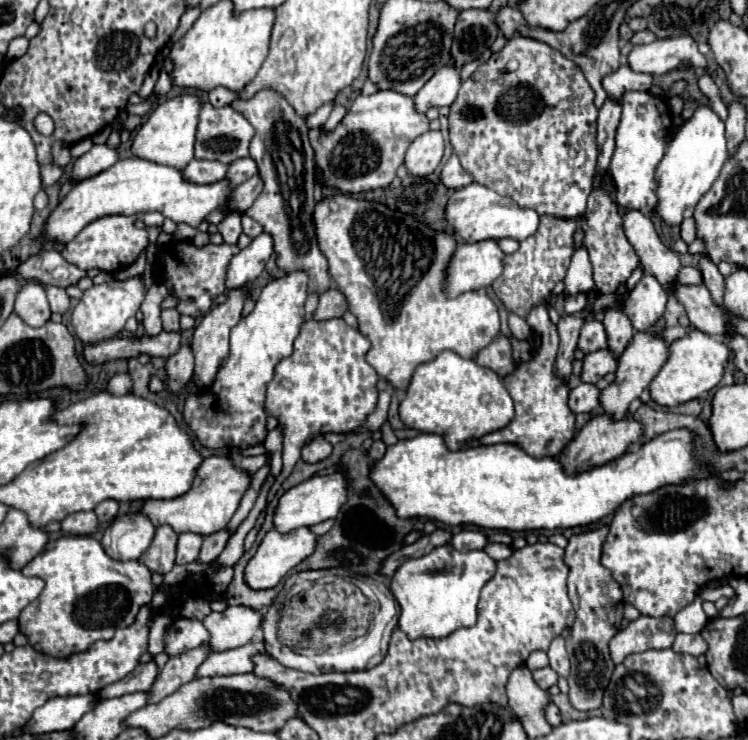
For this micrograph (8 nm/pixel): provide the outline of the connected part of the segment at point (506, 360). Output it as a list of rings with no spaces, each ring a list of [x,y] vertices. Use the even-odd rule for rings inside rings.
[[[498,334],[488,346],[484,346],[478,352],[476,362],[480,366],[494,370],[498,376],[506,376],[508,372],[512,372],[514,358],[512,358],[512,348],[510,348],[508,338],[504,334]]]

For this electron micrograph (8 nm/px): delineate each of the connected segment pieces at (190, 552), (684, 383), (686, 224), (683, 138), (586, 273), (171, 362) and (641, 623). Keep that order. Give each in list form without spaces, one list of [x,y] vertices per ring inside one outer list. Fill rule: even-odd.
[[[192,532],[180,534],[176,564],[188,564],[188,562],[198,560],[200,548],[202,548],[202,536],[200,534],[192,534]]]
[[[692,330],[684,338],[672,342],[672,356],[668,356],[668,364],[664,364],[664,368],[652,380],[650,396],[654,402],[668,408],[700,398],[704,392],[710,392],[722,380],[722,374],[730,360],[732,350],[722,338],[704,334],[700,330]]]
[[[688,218],[688,220],[684,220],[680,224],[680,236],[682,236],[682,240],[686,244],[690,244],[690,242],[696,240],[696,226],[694,226],[694,220],[692,218]]]
[[[698,104],[694,114],[676,132],[668,152],[658,164],[658,216],[670,226],[678,226],[684,218],[692,216],[692,208],[712,188],[726,160],[728,150],[724,138],[724,122],[708,104]]]
[[[584,246],[574,252],[566,278],[564,278],[564,284],[566,284],[564,294],[580,294],[580,292],[588,292],[594,288],[592,264],[588,260],[588,252]]]
[[[182,344],[182,348],[166,360],[166,374],[168,374],[166,388],[172,392],[182,392],[184,384],[194,374],[194,354],[190,346]]]
[[[640,616],[610,640],[610,656],[614,664],[620,664],[628,654],[634,652],[644,652],[650,648],[672,648],[676,634],[678,632],[672,618]]]

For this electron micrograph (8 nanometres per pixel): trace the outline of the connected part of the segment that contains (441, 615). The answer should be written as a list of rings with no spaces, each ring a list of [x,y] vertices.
[[[448,544],[434,548],[422,558],[406,560],[396,570],[390,584],[390,590],[402,610],[398,626],[408,634],[408,638],[444,638],[458,628],[476,624],[480,590],[494,572],[496,560],[492,560],[484,550],[458,552]]]

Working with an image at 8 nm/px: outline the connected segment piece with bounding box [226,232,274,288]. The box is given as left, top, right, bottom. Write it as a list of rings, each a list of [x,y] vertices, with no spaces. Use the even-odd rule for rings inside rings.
[[[262,232],[258,238],[252,240],[248,248],[240,250],[232,258],[232,264],[228,268],[226,288],[242,288],[250,280],[258,278],[272,254],[274,254],[274,240],[270,234]]]

